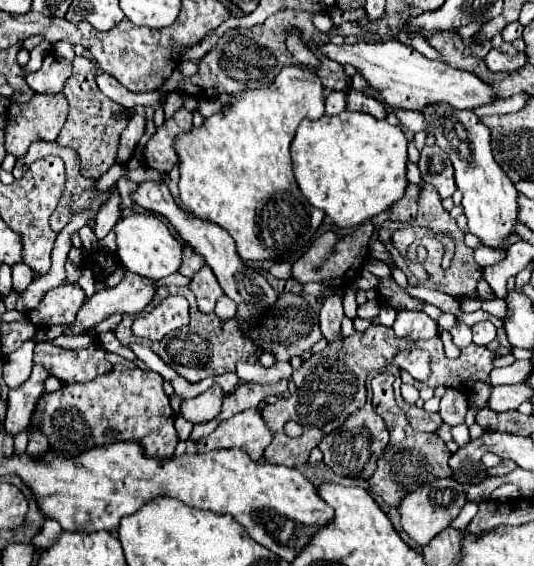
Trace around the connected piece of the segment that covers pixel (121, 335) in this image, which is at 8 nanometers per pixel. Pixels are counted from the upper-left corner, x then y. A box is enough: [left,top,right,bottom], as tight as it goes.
[114,314,142,346]

